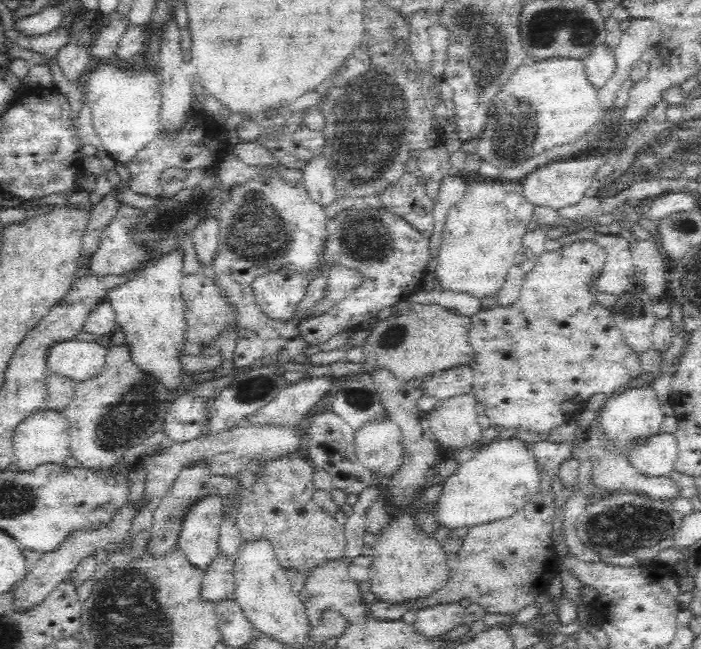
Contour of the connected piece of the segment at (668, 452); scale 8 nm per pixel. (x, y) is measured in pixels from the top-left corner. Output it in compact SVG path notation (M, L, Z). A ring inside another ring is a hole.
M661 433L636 446L628 461L633 471L643 478L662 478L670 476L677 458L678 449L674 433Z

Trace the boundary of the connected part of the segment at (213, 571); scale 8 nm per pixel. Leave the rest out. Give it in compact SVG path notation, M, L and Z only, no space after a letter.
M218 556L203 576L200 598L204 602L217 605L219 602L235 600L236 583L234 580L235 563L222 560Z

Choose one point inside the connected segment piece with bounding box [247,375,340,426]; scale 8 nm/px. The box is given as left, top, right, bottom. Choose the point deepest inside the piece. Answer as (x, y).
(290, 406)

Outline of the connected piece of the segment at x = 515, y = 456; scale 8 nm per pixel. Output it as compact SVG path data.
M514 438L481 446L476 455L459 464L459 467L450 476L444 478L442 490L436 504L434 504L434 518L440 530L458 530L458 528L473 528L488 524L495 520L510 517L526 506L528 500L539 489L539 475L536 467L536 458L529 450L530 445L523 444Z

